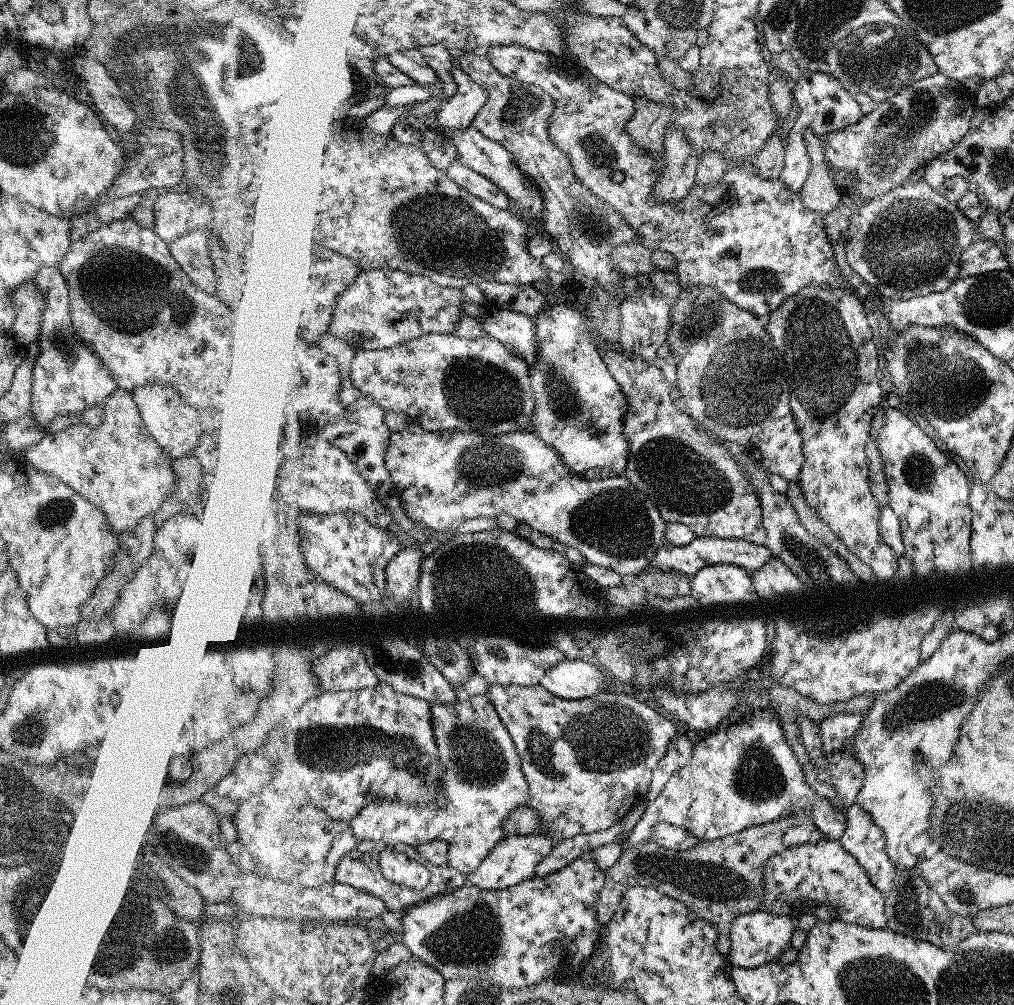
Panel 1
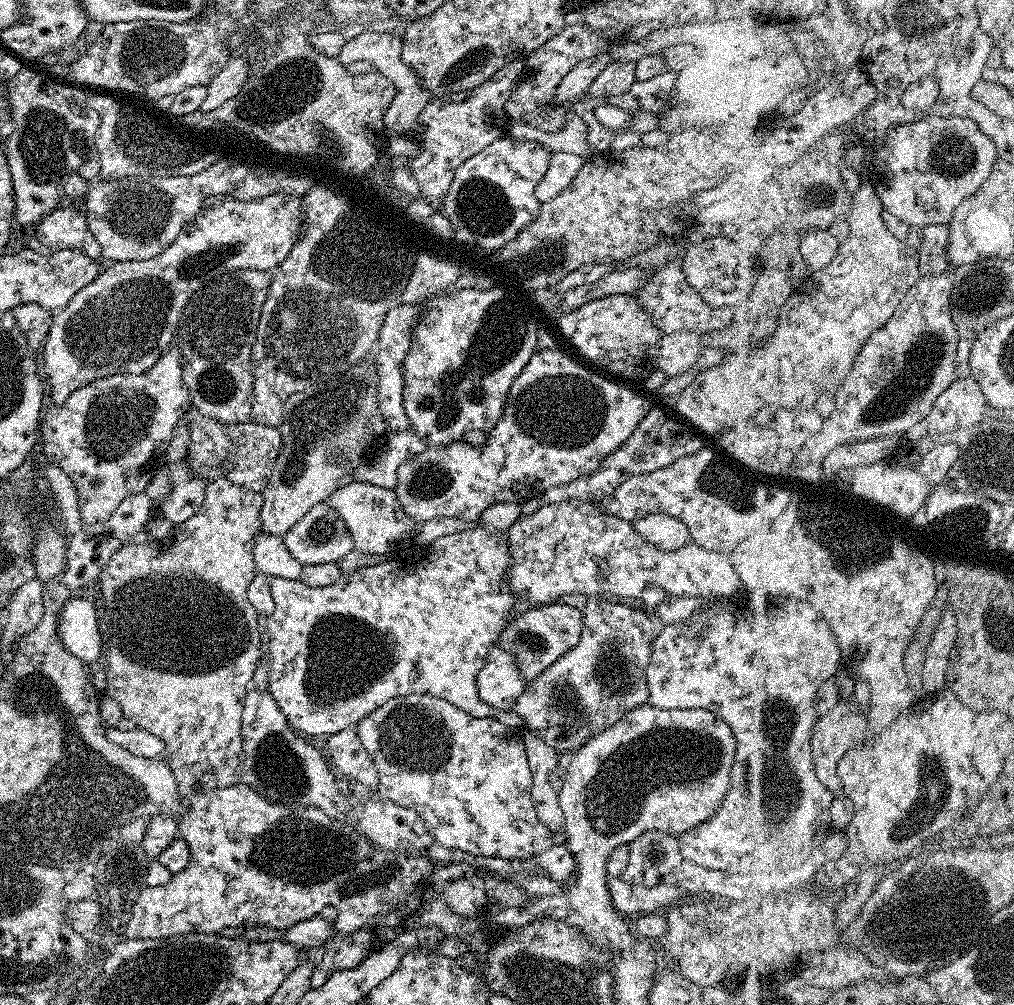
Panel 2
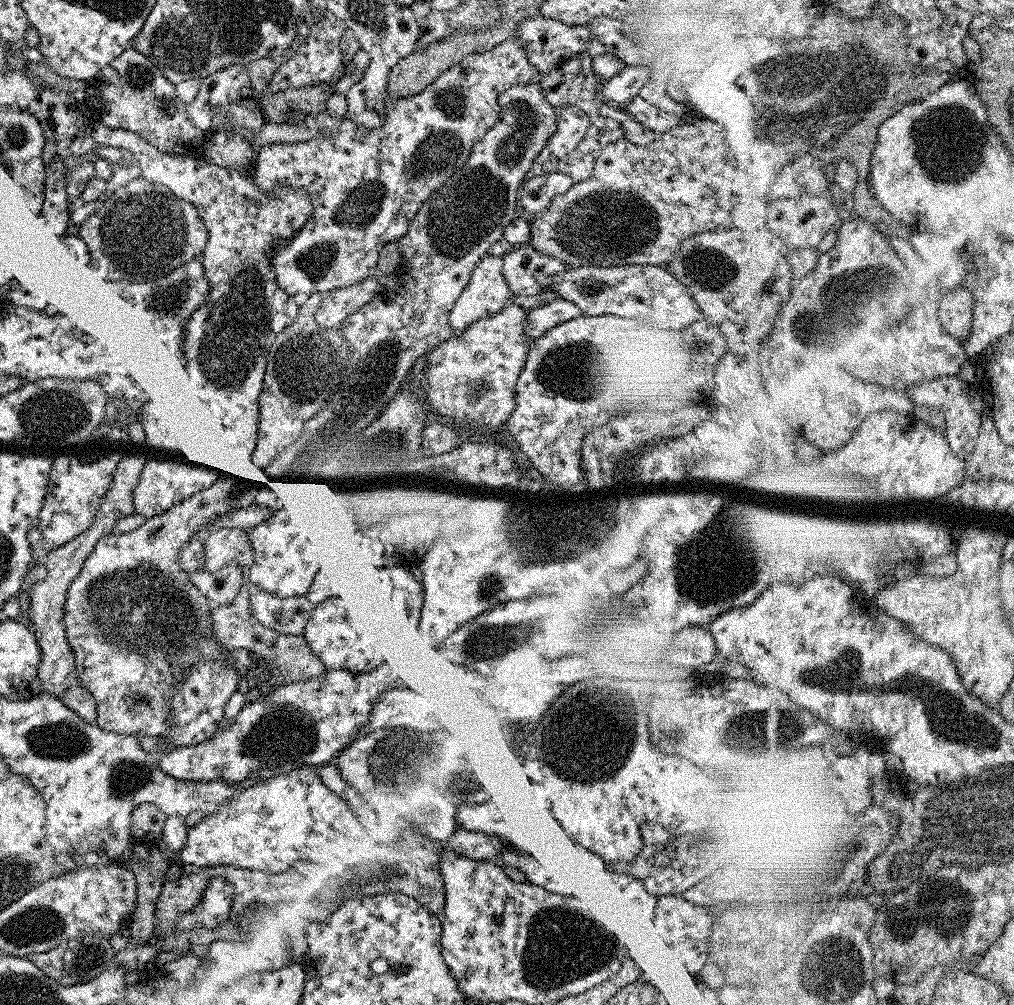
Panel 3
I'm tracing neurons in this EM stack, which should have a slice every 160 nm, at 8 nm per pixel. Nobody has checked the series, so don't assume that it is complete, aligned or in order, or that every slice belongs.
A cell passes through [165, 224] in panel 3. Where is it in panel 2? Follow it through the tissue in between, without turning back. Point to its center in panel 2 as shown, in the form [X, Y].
[135, 218]

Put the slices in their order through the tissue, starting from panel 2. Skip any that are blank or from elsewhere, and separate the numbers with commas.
2, 1, 3

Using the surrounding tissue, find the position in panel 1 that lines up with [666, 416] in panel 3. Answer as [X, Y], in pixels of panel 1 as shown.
[383, 438]

